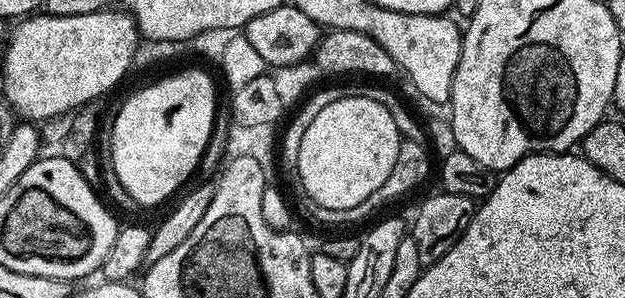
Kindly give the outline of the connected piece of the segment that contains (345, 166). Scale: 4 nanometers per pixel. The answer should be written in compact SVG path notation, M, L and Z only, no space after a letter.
M365 94L342 98L332 102L331 106L324 107L308 127L299 145L295 173L301 179L302 190L318 204L318 209L339 211L358 207L386 182L392 167L395 166L401 142L402 136L396 128L395 120L385 106L372 101Z

